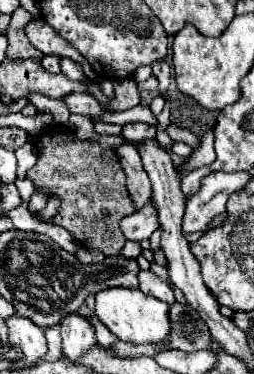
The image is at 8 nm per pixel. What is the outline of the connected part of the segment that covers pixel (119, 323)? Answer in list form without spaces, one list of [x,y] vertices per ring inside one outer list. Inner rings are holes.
[[[105,288],[105,292],[95,294],[95,316],[119,338],[133,344],[161,342],[169,334],[169,306],[157,298],[145,296],[141,290],[125,290],[125,288]]]

